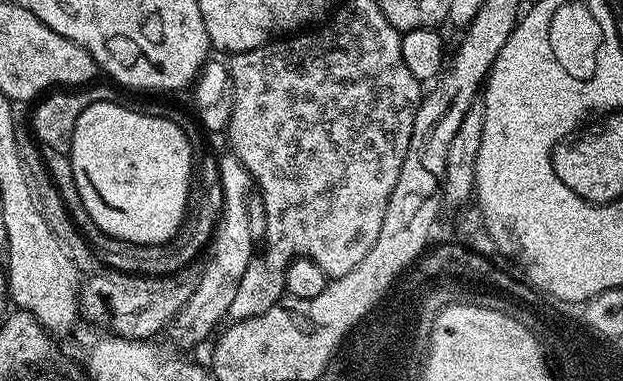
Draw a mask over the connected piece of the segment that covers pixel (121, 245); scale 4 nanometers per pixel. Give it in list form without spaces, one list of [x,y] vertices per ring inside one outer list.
[[[212,168],[208,178],[202,179],[201,182],[199,179],[195,183],[194,193],[190,198],[190,213],[185,217],[184,224],[176,233],[176,237],[162,246],[143,246],[126,240],[118,240],[114,236],[102,232],[102,228],[98,228],[98,224],[94,224],[94,220],[90,220],[84,206],[71,206],[69,210],[76,210],[73,218],[80,218],[80,223],[76,227],[80,230],[88,230],[88,234],[84,238],[102,259],[103,265],[108,266],[109,271],[118,274],[145,274],[151,278],[161,278],[167,274],[178,274],[182,270],[189,269],[193,265],[191,262],[199,256],[200,249],[203,246],[205,249],[211,243],[212,231],[215,230],[222,212],[220,172],[219,169]]]

